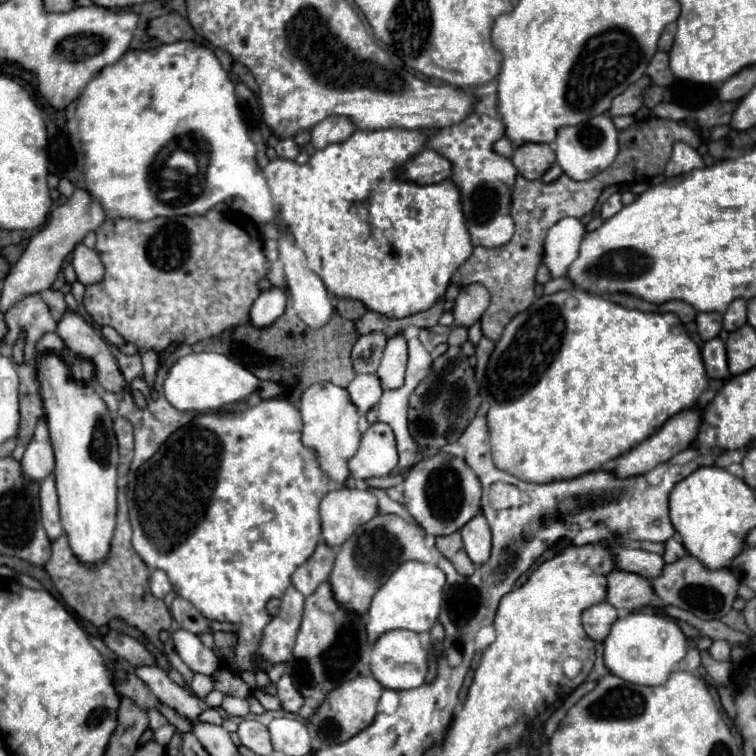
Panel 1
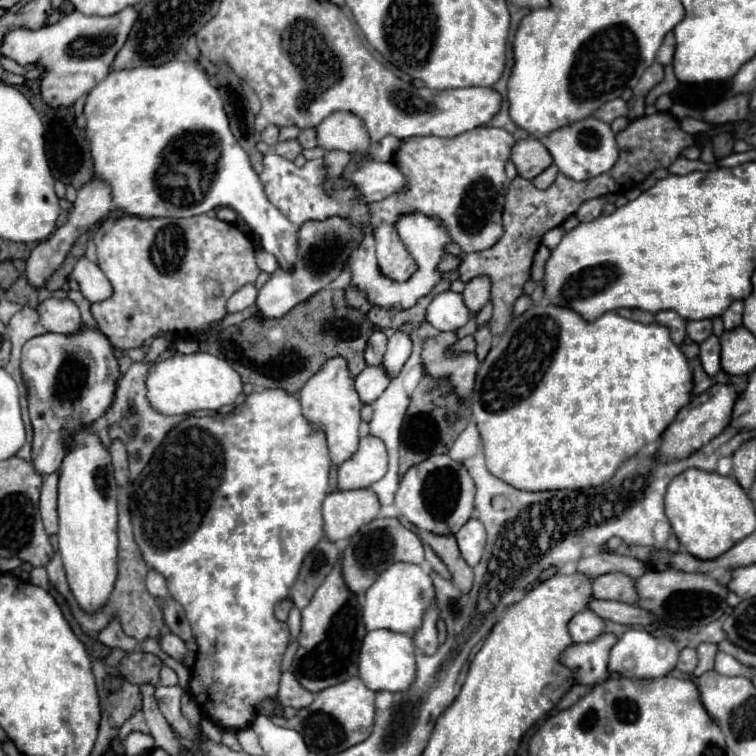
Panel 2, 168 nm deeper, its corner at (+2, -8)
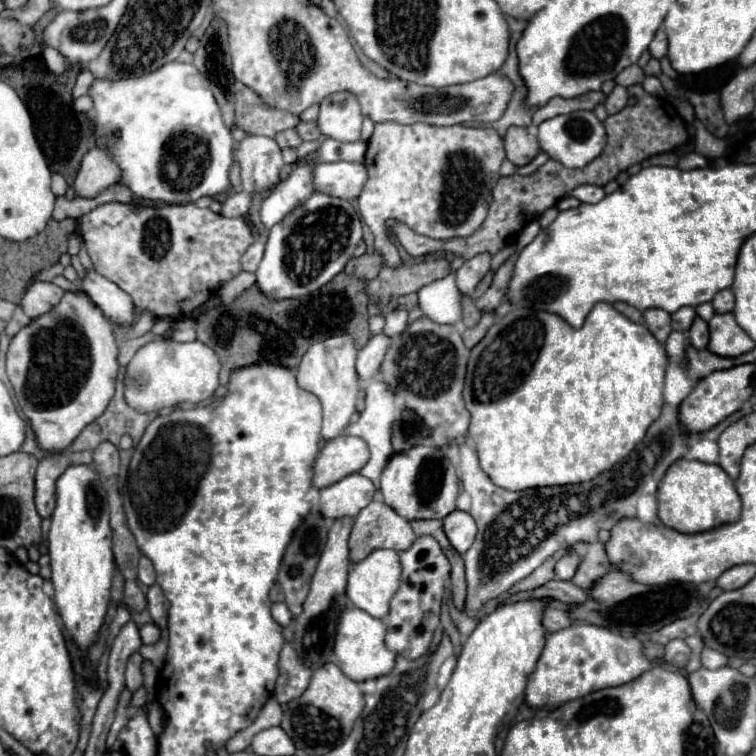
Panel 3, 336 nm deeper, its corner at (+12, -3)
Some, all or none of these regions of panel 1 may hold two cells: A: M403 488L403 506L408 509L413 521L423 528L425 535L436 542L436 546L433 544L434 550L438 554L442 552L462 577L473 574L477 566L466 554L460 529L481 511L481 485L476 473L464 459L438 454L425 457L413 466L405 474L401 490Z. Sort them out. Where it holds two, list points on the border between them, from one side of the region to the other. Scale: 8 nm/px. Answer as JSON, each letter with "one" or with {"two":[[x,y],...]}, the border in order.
{"A":{"two":[[459,531],[445,535],[432,538]]}}

